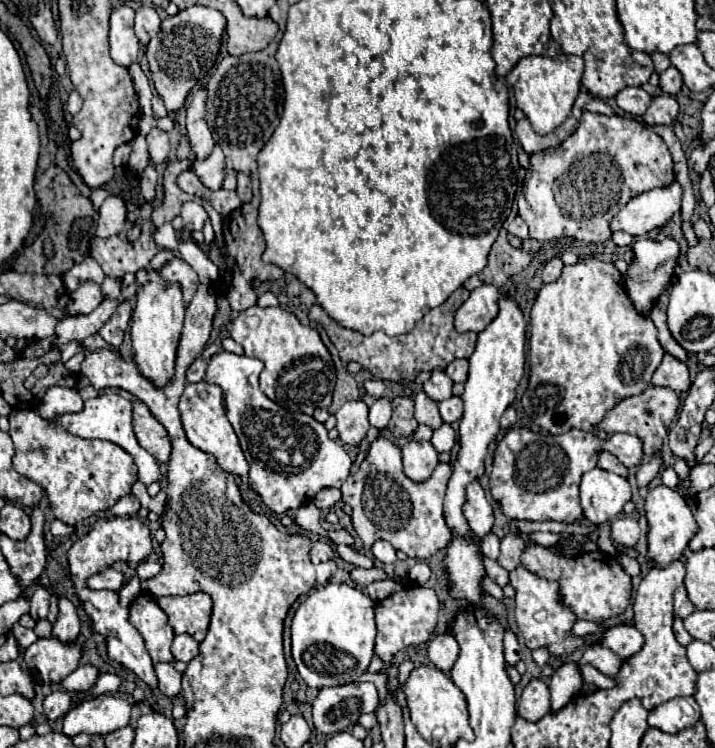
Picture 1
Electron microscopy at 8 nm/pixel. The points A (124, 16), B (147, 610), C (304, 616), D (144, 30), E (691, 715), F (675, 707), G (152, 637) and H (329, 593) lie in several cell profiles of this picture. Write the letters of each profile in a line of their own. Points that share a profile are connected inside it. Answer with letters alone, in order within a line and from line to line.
A
B G
C H
D
E F

